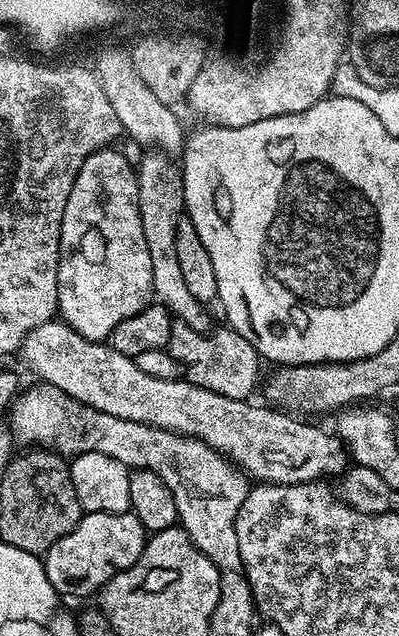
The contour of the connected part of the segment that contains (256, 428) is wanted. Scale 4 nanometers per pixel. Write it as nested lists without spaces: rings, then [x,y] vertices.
[[[63,321],[43,323],[36,329],[30,329],[30,333],[26,333],[20,344],[18,355],[19,358],[24,358],[25,365],[36,374],[37,380],[62,389],[64,394],[79,403],[102,413],[110,413],[110,417],[151,423],[153,427],[162,427],[167,431],[176,431],[179,435],[188,435],[192,439],[201,439],[236,464],[245,475],[260,483],[315,483],[328,477],[324,475],[338,477],[350,466],[350,452],[346,444],[331,430],[323,431],[322,428],[315,427],[312,421],[305,421],[284,409],[271,405],[259,407],[255,401],[234,400],[222,393],[202,389],[202,385],[194,385],[183,377],[150,377],[150,373],[142,373],[142,369],[138,369],[135,359],[118,353],[118,349],[107,342],[82,337]]]

